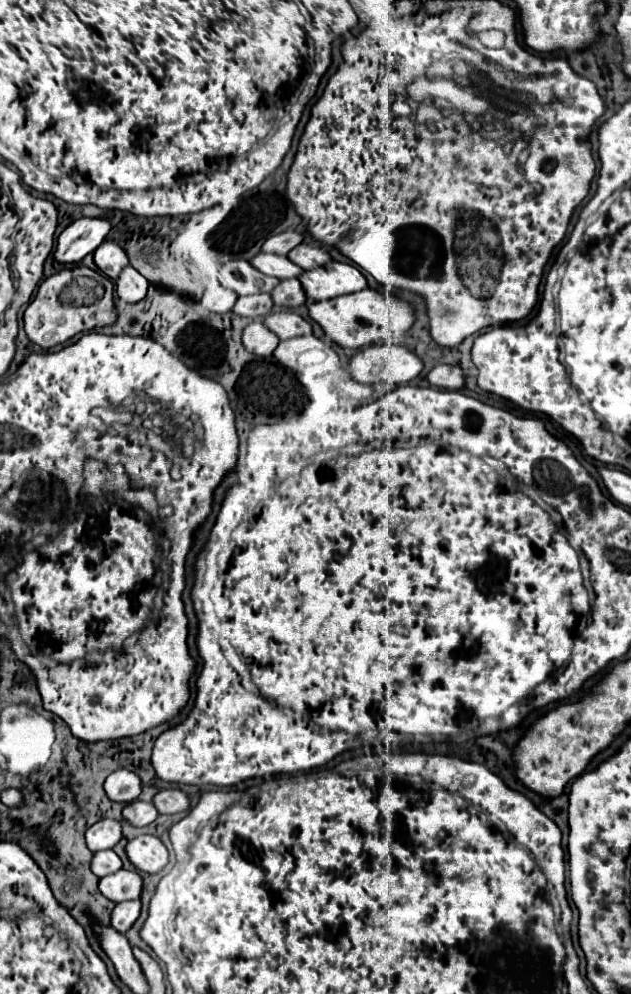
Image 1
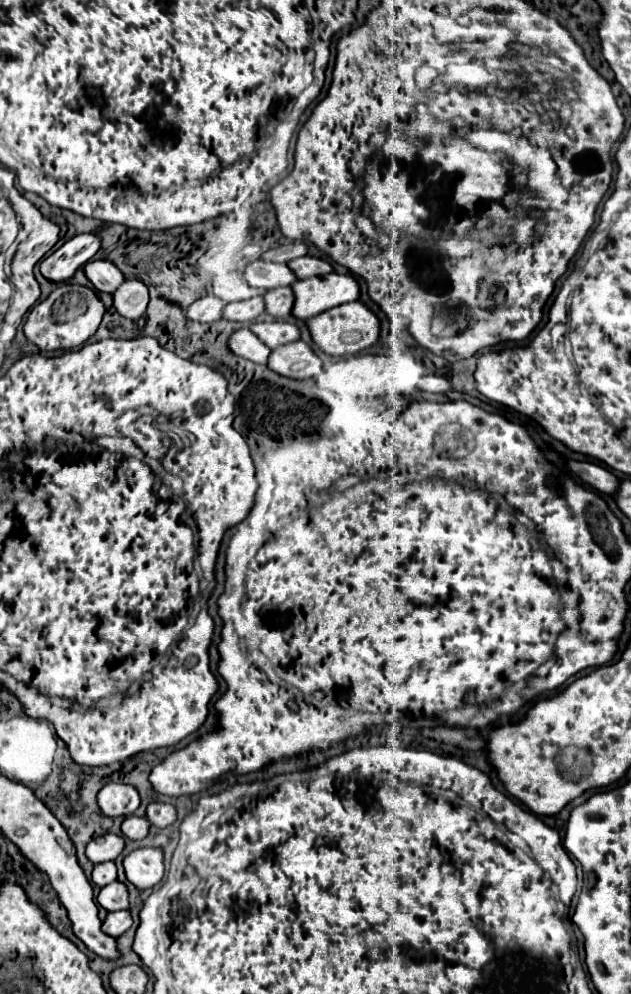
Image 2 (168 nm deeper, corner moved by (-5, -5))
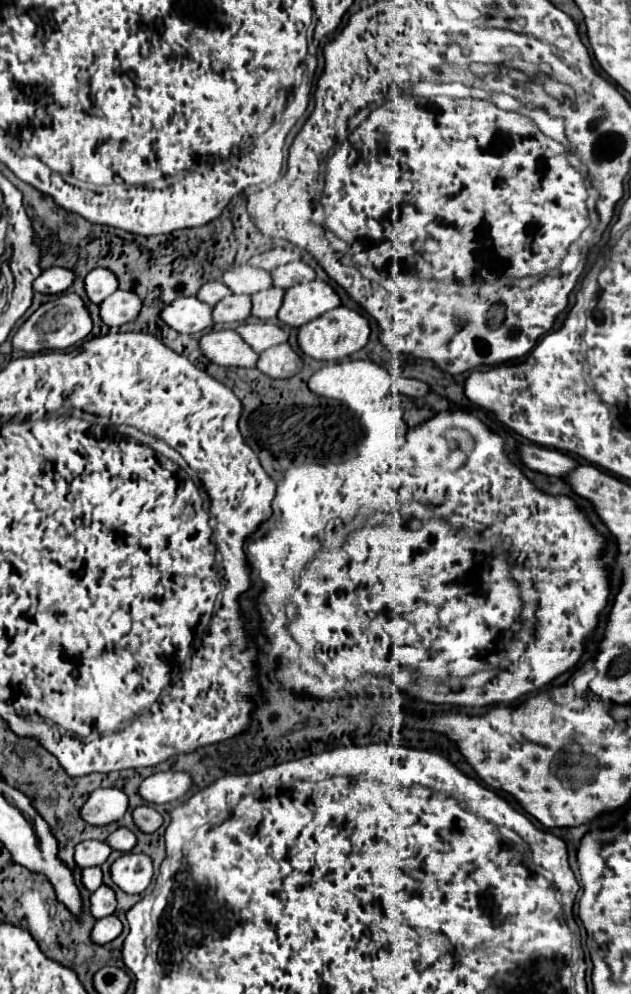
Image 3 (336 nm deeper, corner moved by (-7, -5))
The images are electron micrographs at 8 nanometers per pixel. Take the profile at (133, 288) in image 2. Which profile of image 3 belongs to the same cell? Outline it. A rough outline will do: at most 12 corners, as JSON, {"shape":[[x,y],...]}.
{"shape":[[114,291],[100,303],[108,327],[138,317],[142,301],[134,291]]}

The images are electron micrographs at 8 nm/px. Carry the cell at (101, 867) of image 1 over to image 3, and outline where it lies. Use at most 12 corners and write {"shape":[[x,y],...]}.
{"shape":[[88,867],[82,871],[86,889],[96,891],[102,885],[102,869]]}

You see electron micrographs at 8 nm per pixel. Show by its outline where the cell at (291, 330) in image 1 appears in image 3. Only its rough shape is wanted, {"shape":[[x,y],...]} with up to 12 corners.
{"shape":[[244,323],[236,331],[256,353],[288,341],[274,323]]}

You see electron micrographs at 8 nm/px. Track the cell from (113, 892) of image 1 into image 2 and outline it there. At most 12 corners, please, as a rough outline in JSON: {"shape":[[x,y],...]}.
{"shape":[[120,881],[100,889],[98,905],[106,911],[128,909],[128,889]]}

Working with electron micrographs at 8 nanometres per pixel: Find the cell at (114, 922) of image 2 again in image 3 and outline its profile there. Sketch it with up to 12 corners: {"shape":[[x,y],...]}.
{"shape":[[116,915],[96,921],[92,941],[110,943],[122,933],[122,923]]}

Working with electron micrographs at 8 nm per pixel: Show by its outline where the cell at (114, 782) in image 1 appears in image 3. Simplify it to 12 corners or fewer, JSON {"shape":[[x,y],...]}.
{"shape":[[116,787],[90,793],[80,815],[92,825],[120,821],[128,795]]}

